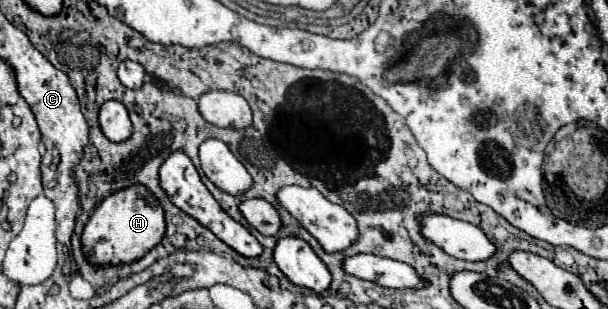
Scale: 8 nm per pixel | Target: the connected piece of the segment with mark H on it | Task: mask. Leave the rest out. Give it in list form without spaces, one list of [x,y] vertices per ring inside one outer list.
[[[129,187],[125,191],[117,191],[117,195],[103,199],[95,213],[89,217],[81,235],[81,245],[83,255],[91,265],[105,267],[139,261],[163,239],[165,235],[163,211],[151,199],[147,201],[143,195],[149,195],[143,191],[143,187]]]

